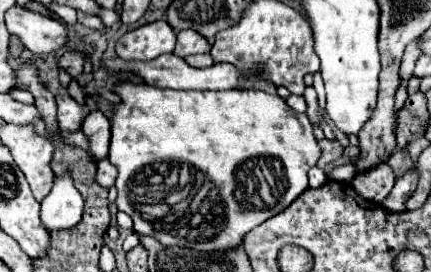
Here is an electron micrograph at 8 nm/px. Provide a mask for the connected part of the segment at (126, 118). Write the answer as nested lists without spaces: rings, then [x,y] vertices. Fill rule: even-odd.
[[[119,83],[115,87],[115,93],[123,99],[121,105],[113,109],[113,121],[111,121],[111,147],[109,147],[109,159],[119,169],[117,177],[117,209],[127,213],[133,219],[133,231],[139,235],[151,235],[163,245],[179,245],[199,251],[219,251],[219,249],[231,249],[241,243],[245,233],[249,233],[253,227],[261,225],[263,221],[271,219],[273,215],[287,209],[305,189],[309,189],[307,171],[317,165],[317,159],[321,157],[321,149],[317,145],[317,139],[313,135],[313,127],[307,119],[307,115],[299,115],[281,99],[279,95],[269,95],[265,91],[171,91],[171,89],[159,89],[151,85],[133,85],[133,83]]]

